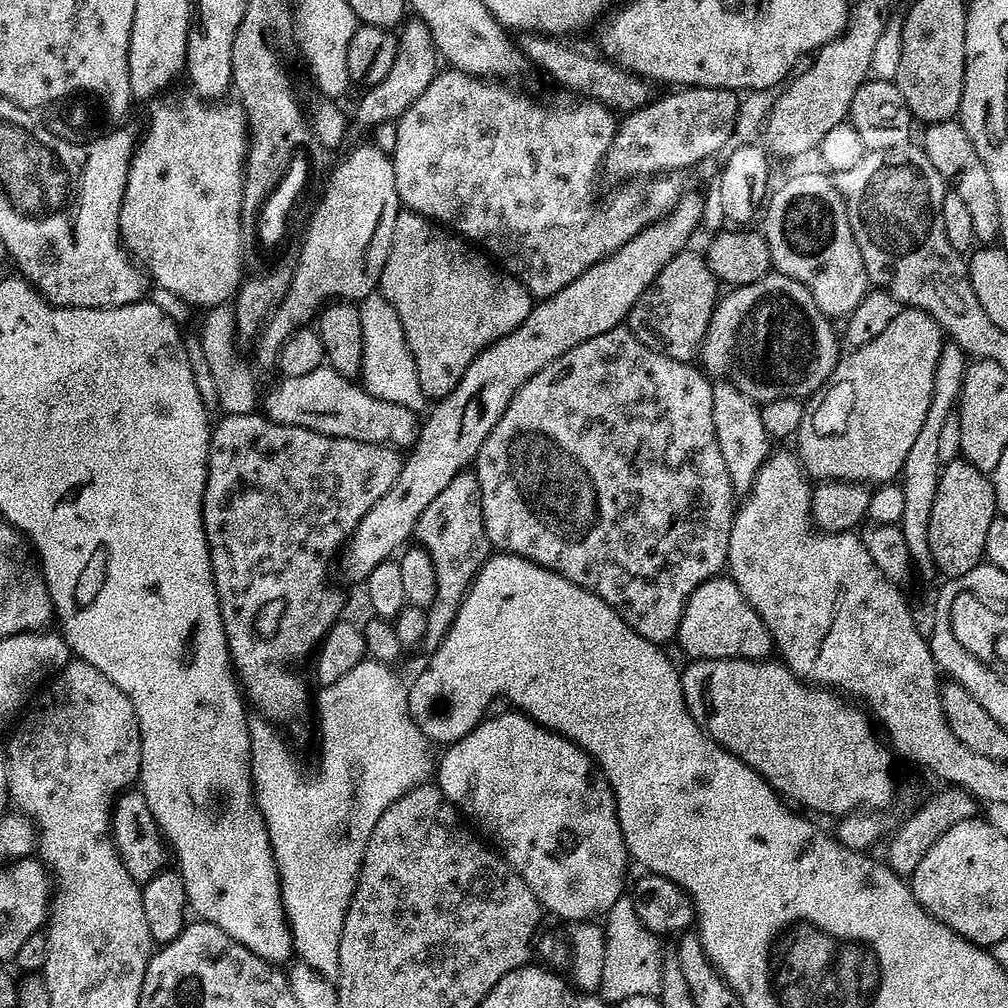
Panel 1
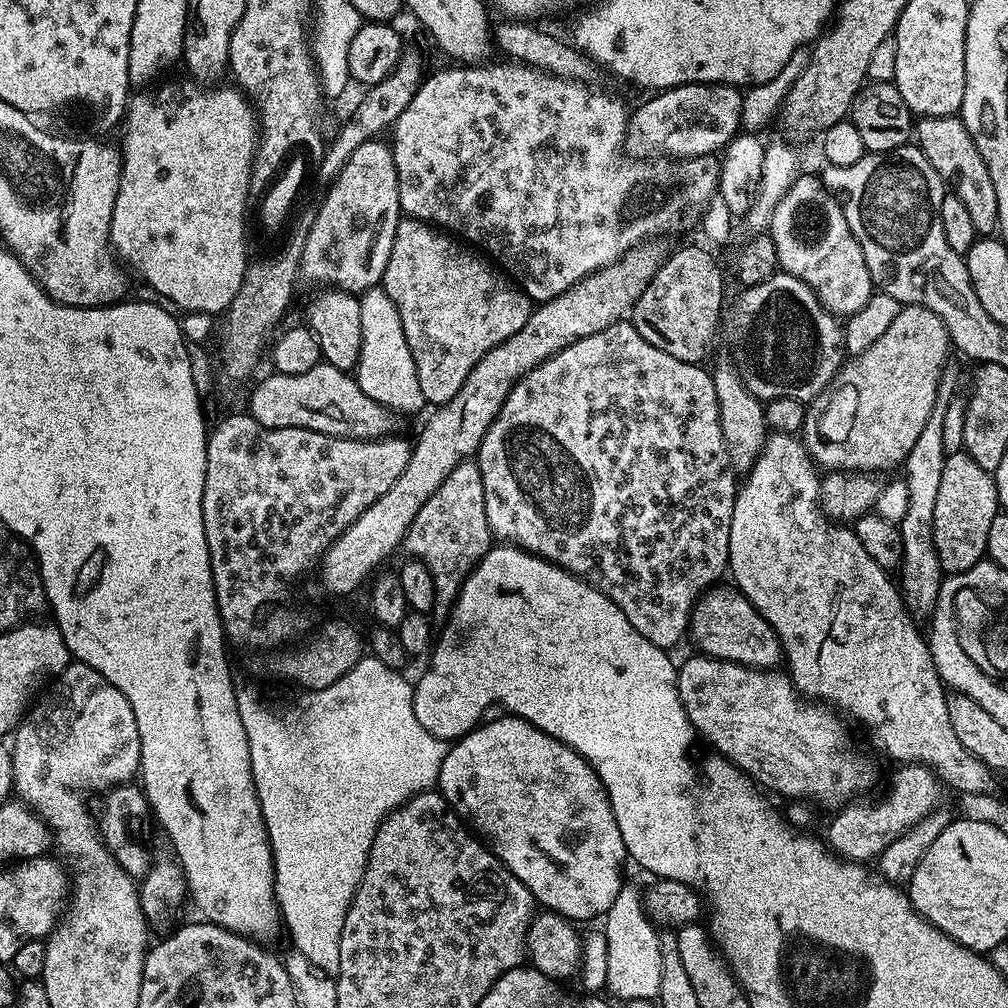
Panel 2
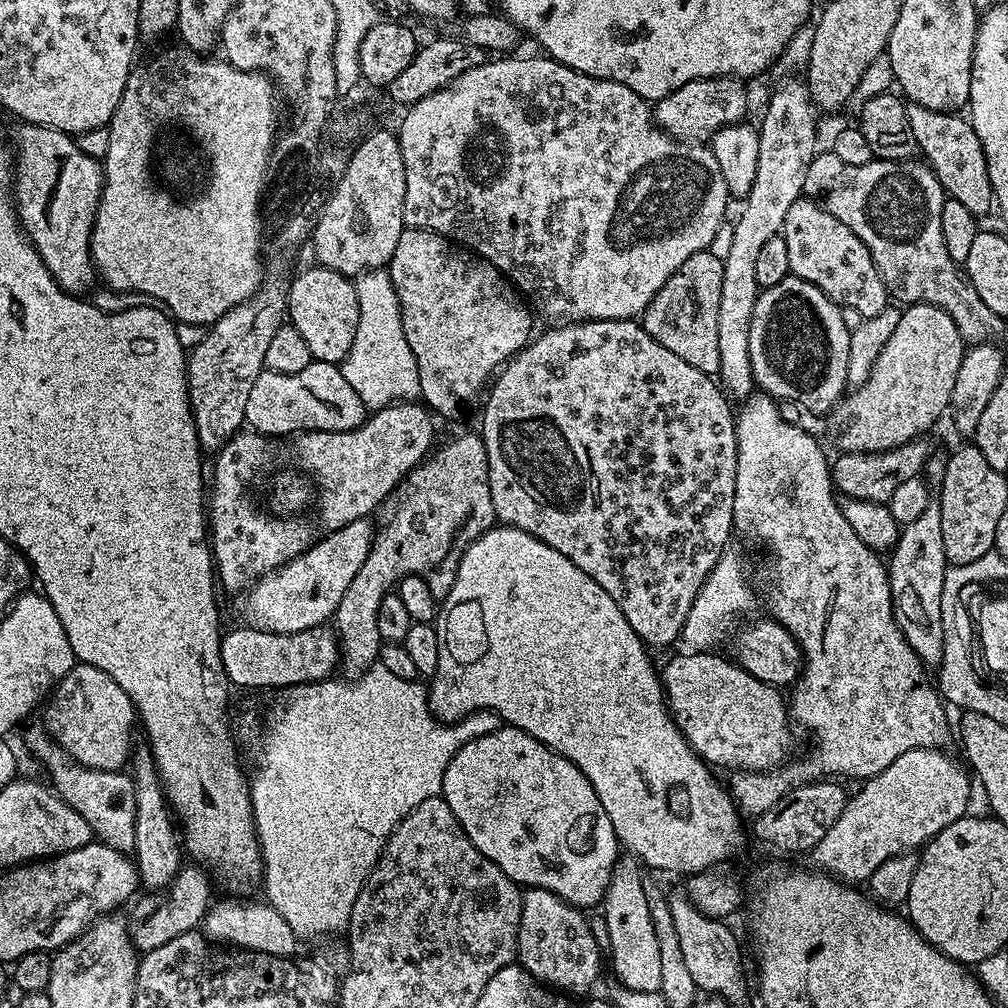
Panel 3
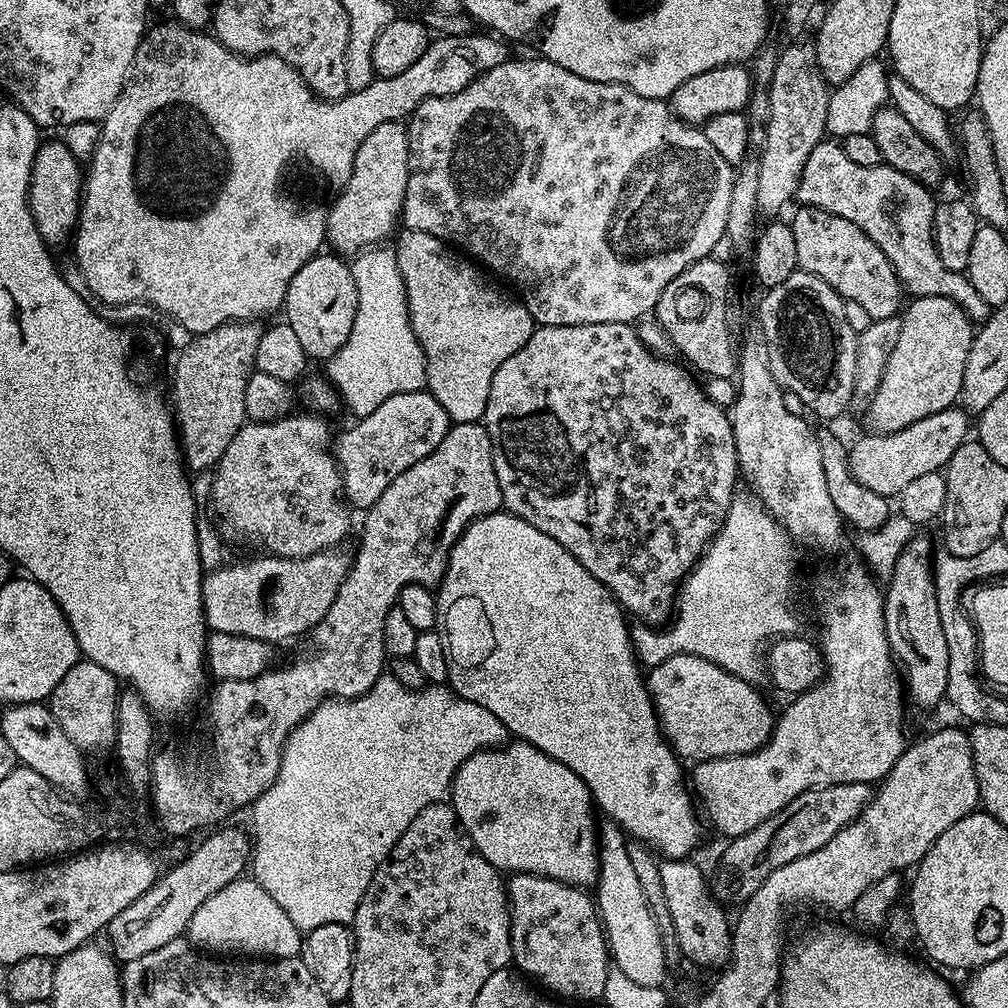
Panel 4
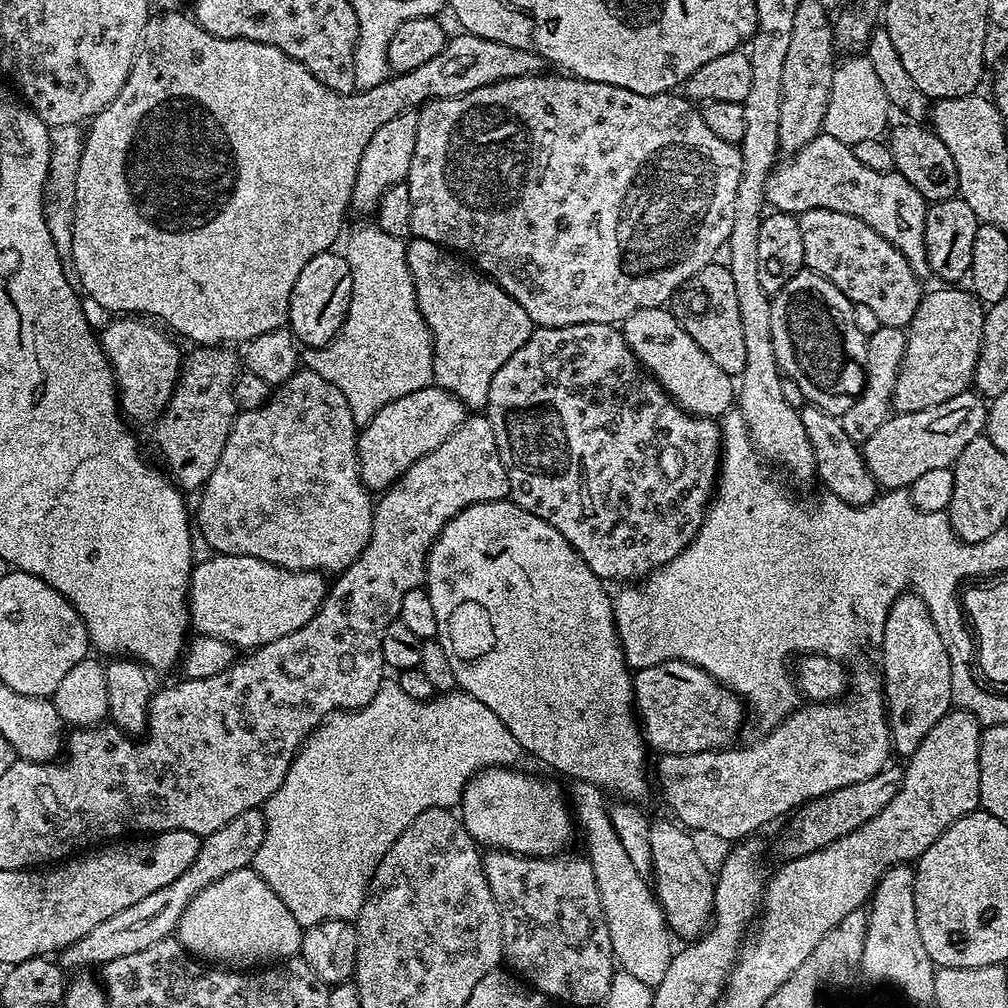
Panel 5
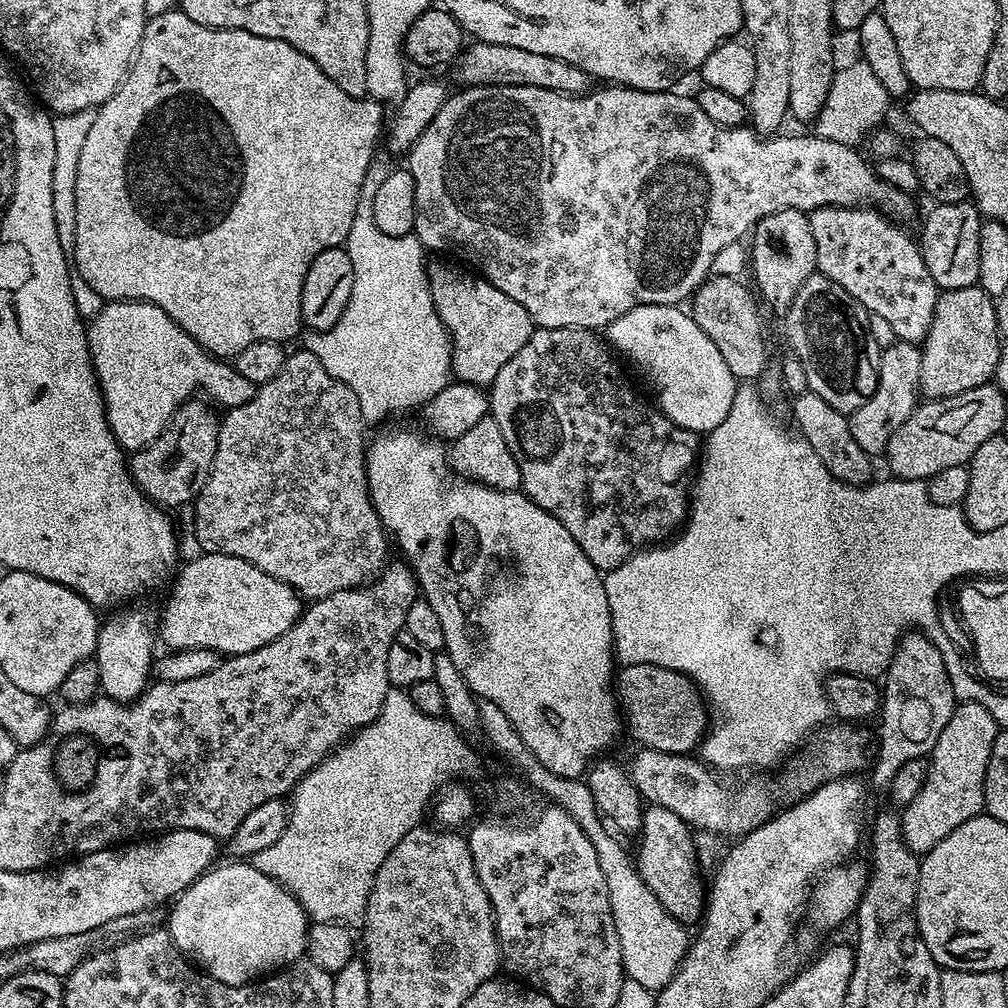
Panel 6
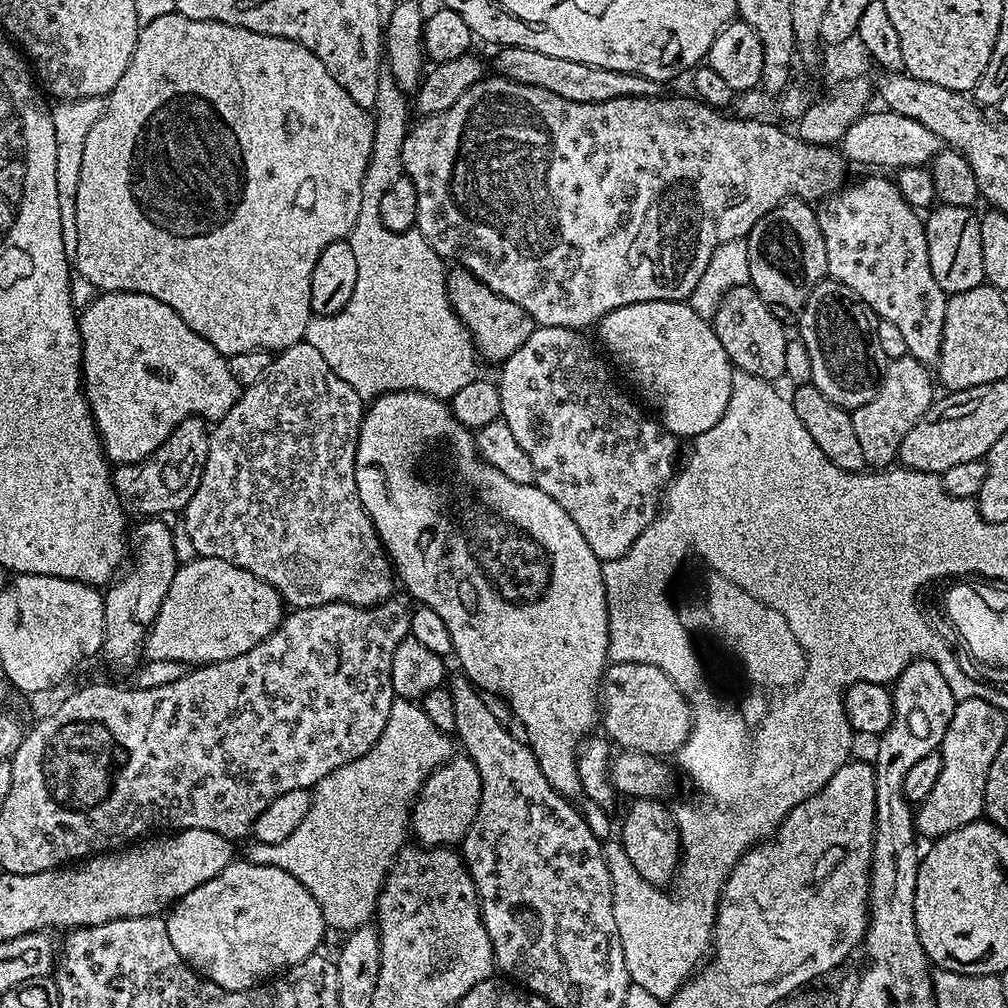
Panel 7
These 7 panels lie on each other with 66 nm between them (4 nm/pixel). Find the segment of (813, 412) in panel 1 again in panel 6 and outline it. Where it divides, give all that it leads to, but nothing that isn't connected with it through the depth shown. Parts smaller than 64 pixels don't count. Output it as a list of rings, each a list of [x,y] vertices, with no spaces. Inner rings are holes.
[[[971,284],[958,290],[944,290],[937,295],[934,318],[930,330],[922,341],[920,353],[920,392],[928,400],[941,400],[944,396],[962,394],[974,390],[974,386],[989,383],[996,375],[996,363],[1000,353],[1000,331],[996,317],[996,300],[986,290]]]

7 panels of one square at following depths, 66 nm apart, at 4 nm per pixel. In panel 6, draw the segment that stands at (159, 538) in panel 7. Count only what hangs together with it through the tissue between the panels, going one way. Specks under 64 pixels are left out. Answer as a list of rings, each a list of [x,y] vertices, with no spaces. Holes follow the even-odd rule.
[[[128,606],[125,607],[123,610],[125,612],[117,611],[115,614],[117,616],[112,616],[109,618],[109,620],[105,619],[103,623],[100,625],[100,633],[98,634],[98,642],[96,643],[96,650],[94,653],[94,659],[96,662],[96,665],[98,666],[98,674],[99,674],[99,682],[100,682],[100,689],[101,693],[103,695],[111,697],[112,700],[116,700],[120,703],[132,703],[136,699],[139,699],[141,693],[145,691],[147,687],[149,687],[151,678],[152,678],[152,663],[154,659],[154,652],[152,652],[152,636],[154,640],[154,635],[156,632],[156,620],[155,617],[152,618],[152,612],[148,608],[132,608],[136,606]]]

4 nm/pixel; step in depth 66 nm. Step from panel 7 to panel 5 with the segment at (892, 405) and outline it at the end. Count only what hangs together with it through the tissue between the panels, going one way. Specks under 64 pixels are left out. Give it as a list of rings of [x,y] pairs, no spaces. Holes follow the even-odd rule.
[[[880,326],[875,329],[877,332],[867,337],[868,345],[866,346],[866,362],[864,363],[864,389],[860,397],[854,402],[854,406],[850,406],[850,410],[846,410],[846,414],[840,416],[842,422],[842,430],[846,430],[846,434],[850,434],[850,438],[855,444],[863,445],[866,438],[870,438],[870,434],[874,434],[874,430],[878,430],[878,426],[882,426],[882,422],[886,422],[890,413],[893,411],[892,395],[894,394],[894,386],[896,379],[900,373],[900,364],[904,361],[906,354],[906,342],[908,341],[905,329],[895,328],[894,326]]]

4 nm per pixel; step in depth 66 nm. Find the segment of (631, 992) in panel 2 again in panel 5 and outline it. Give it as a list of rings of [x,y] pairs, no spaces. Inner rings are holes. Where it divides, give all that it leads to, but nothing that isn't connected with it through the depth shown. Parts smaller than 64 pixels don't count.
[[[577,778],[572,782],[572,785],[567,785],[566,792],[570,797],[575,827],[579,835],[580,832],[584,835],[584,844],[588,847],[586,859],[592,863],[596,875],[606,926],[610,926],[610,942],[614,946],[616,963],[623,971],[634,974],[634,978],[652,985],[652,968],[670,966],[674,955],[674,933],[668,927],[663,910],[658,907],[649,881],[643,880],[638,870],[634,870],[622,841],[618,839],[610,822],[609,801],[604,789]]]

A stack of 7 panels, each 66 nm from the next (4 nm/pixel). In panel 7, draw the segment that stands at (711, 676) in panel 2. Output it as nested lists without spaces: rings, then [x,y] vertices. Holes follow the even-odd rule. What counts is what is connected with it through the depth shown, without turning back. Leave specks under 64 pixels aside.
[[[612,662],[605,667],[602,681],[602,732],[613,745],[621,749],[668,758],[679,752],[692,733],[692,707],[688,705],[688,699],[680,693],[678,686],[674,686],[671,678],[658,666],[638,662]]]

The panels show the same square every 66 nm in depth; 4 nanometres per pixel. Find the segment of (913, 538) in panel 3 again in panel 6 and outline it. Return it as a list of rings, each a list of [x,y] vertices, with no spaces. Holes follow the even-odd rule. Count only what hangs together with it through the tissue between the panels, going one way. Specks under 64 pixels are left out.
[[[911,630],[900,640],[900,645],[895,645],[888,661],[888,667],[882,676],[882,703],[878,713],[880,720],[880,741],[874,744],[874,759],[870,764],[872,772],[872,784],[880,790],[887,789],[888,784],[902,770],[902,766],[907,760],[918,760],[927,757],[932,751],[932,747],[938,742],[938,734],[946,730],[946,722],[954,714],[957,706],[954,686],[950,682],[950,674],[942,662],[942,654],[938,646],[929,636],[924,635],[919,630]]]

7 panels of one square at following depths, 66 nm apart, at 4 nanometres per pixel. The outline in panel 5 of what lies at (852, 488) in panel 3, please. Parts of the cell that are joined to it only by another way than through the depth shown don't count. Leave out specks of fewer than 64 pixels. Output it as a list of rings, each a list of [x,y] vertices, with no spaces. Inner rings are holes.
[[[969,390],[950,398],[950,402],[938,402],[938,406],[926,410],[889,415],[888,420],[864,440],[864,462],[881,489],[908,490],[922,474],[942,467],[951,468],[958,454],[981,436],[987,426],[985,397]]]

